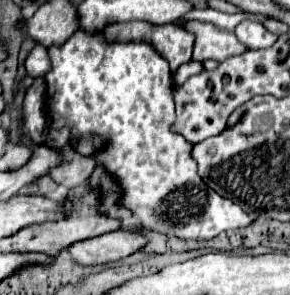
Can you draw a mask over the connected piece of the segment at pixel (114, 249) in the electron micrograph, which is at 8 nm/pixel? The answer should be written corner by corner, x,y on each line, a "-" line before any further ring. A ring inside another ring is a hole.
111,231
93,239
83,239
81,243
73,243
69,253
73,261
81,267
87,265
103,265
111,261
119,261
145,245
145,237
131,231

